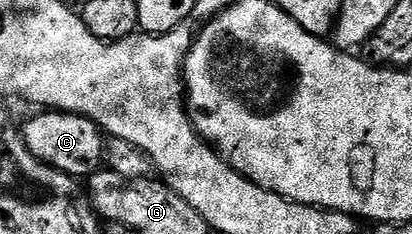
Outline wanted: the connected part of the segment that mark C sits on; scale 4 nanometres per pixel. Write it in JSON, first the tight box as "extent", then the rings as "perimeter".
{"extent":[21,111,105,179],"perimeter":[[[39,111],[36,117],[28,119],[21,125],[25,147],[38,161],[51,165],[57,171],[68,173],[76,179],[86,179],[92,173],[100,172],[105,165],[105,134],[95,122],[80,113],[65,113],[62,111]]]}

